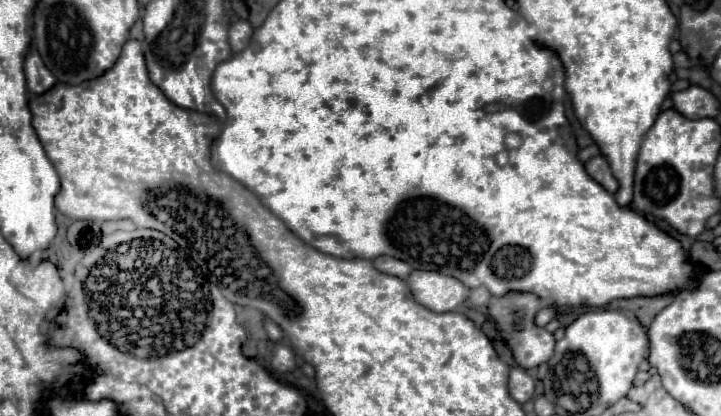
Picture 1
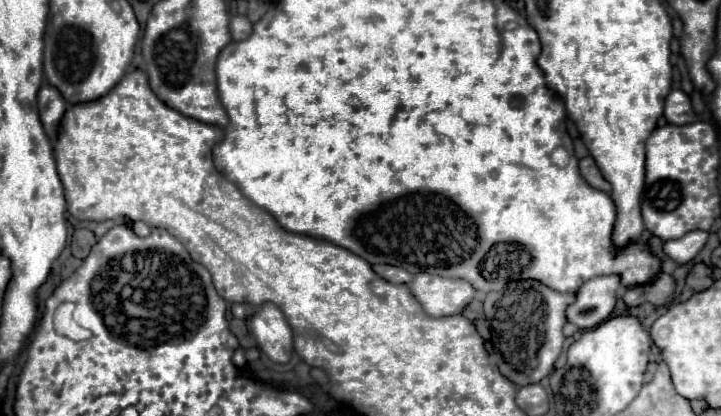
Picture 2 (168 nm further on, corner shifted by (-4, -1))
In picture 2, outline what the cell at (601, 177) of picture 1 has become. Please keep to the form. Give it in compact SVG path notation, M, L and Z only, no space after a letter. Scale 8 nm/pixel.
M583 157L583 159L579 161L579 171L581 171L583 179L585 179L593 189L599 189L599 191L605 191L605 193L611 191L611 185L601 177L601 173L599 173L599 169L597 169L597 165L595 165L595 161L593 161L591 157Z

